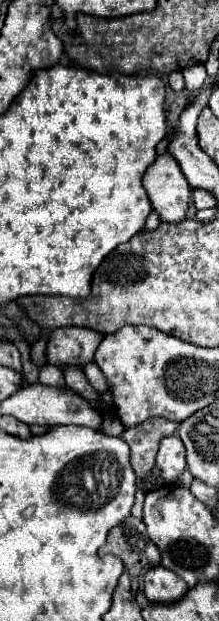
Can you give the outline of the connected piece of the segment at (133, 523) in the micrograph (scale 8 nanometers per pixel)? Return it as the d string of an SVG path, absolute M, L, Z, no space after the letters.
M129 516L109 532L103 550L121 558L121 562L125 564L125 572L129 572L131 576L133 592L137 592L141 586L141 574L149 566L159 564L159 550L149 540L143 520L137 520L133 516Z

